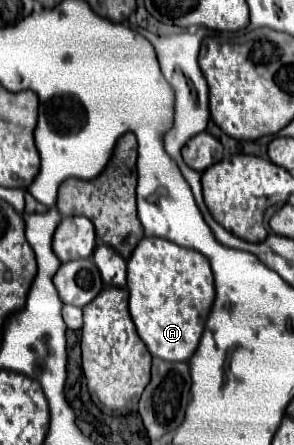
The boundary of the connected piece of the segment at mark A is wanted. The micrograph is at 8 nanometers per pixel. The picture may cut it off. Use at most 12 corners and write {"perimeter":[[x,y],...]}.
{"perimeter":[[160,237],[128,259],[152,357],[188,361],[214,301],[208,259]]}

